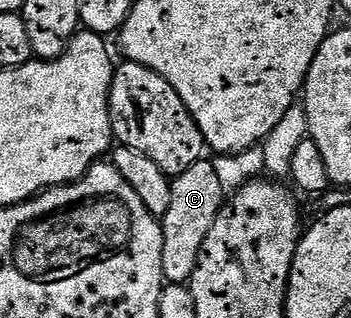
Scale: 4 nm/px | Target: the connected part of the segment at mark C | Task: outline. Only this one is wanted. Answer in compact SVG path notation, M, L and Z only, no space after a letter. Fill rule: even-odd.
M210 158L198 160L196 166L188 166L184 174L171 179L170 185L172 202L168 205L168 214L160 217L164 238L162 274L171 284L186 284L194 277L204 240L208 238L216 218L222 213L224 193L220 177L216 175L216 166Z

